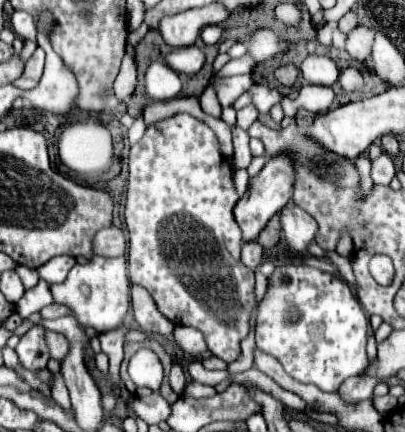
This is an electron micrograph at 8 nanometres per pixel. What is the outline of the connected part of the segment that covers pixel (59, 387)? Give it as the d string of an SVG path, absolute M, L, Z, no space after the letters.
M55 372L53 374L53 384L51 384L51 396L61 404L61 408L65 408L65 410L69 410L69 406L71 406L71 402L69 402L69 390L67 390L67 386L65 386L65 380L61 378L61 374L59 372Z

